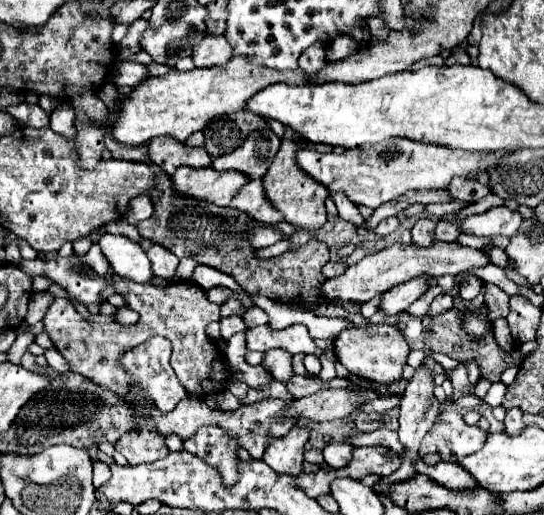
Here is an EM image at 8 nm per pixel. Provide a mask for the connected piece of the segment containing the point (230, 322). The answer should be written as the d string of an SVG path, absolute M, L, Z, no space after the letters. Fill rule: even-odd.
M232 315L232 317L224 317L224 319L220 319L220 331L222 331L222 337L228 341L234 333L238 333L238 331L244 331L246 327L244 327L244 321L242 321L242 317L236 317L236 315Z

